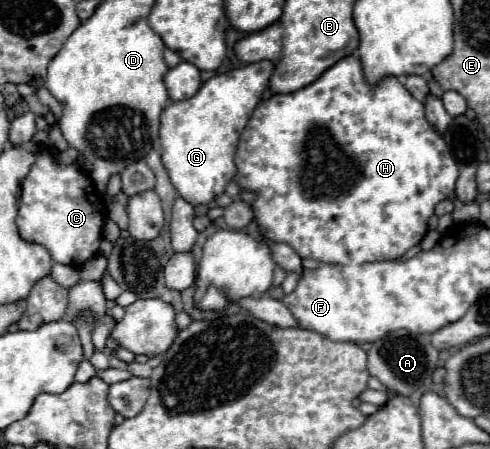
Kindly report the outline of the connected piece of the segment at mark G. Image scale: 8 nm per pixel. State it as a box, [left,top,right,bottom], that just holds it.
[160,60,274,205]

